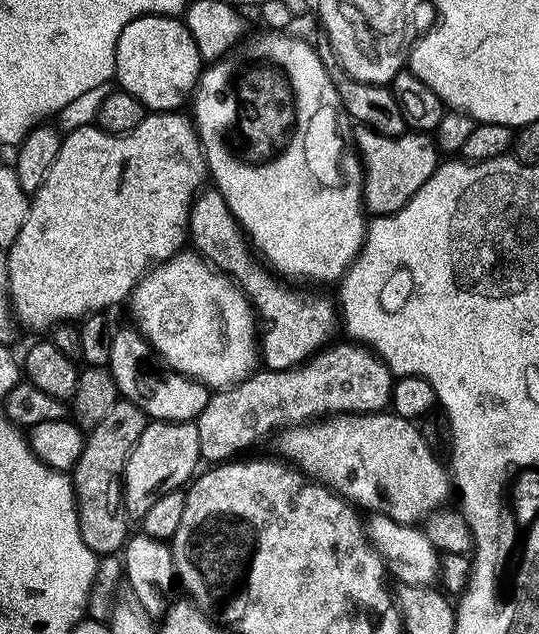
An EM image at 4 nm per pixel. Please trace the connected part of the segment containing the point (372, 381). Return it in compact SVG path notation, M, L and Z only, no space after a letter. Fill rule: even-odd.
M345 341L327 345L301 365L283 371L255 370L244 381L213 392L196 420L200 453L210 465L241 456L248 447L288 427L325 419L332 415L373 415L390 407L392 372L361 343Z

